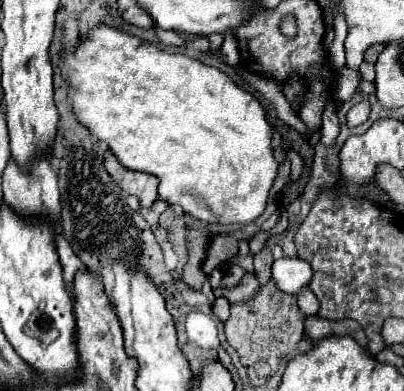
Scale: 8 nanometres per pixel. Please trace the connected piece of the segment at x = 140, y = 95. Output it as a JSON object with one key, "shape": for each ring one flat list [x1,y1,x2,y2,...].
{"shape":[[97,25,97,27,89,29,87,37,79,39,79,43,73,49,65,49,61,53,61,59,59,59,59,69,61,69,61,75,67,81,67,85,75,89,73,109,75,109,75,115,81,121,81,125,85,125,93,137,97,137,99,141,105,141,109,145,109,149,113,151,113,155,121,161,121,165,125,165,131,171,143,171,143,173,151,173,151,175,159,177,161,179,159,197,163,201,167,201,169,205,179,205,187,215,191,215,203,223,221,223,221,225,241,223,241,225,247,225,247,223,253,223,263,213,269,189,277,177,277,167,279,167,275,157,273,157,271,125,265,117,261,103,251,93,237,87,221,69,205,65,199,59,193,59,193,57,183,55,183,53,167,53,167,51,163,51,163,49,159,49,147,41,141,41,141,39,137,39,129,33,123,33,115,27,109,27,109,25]]}

